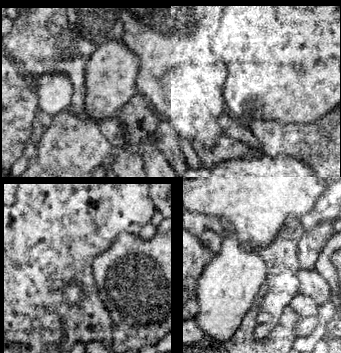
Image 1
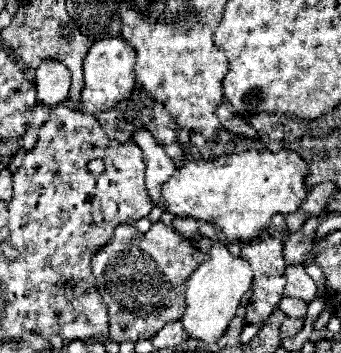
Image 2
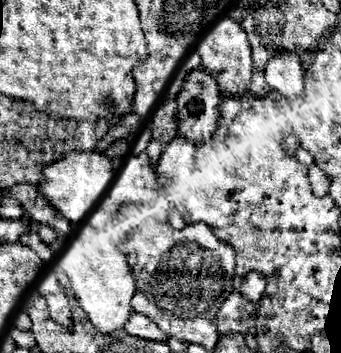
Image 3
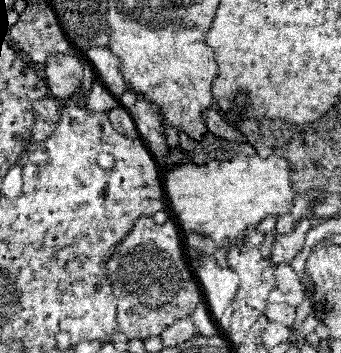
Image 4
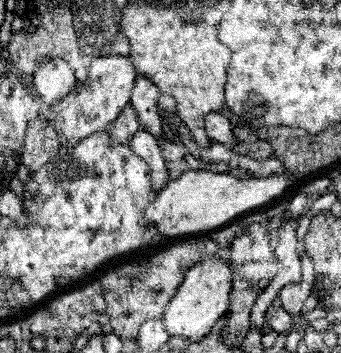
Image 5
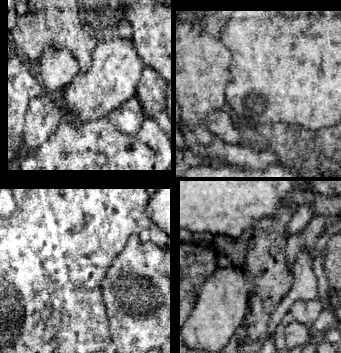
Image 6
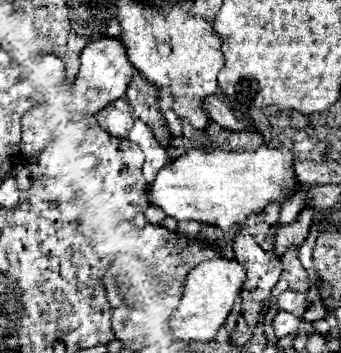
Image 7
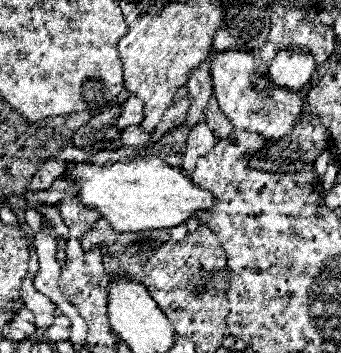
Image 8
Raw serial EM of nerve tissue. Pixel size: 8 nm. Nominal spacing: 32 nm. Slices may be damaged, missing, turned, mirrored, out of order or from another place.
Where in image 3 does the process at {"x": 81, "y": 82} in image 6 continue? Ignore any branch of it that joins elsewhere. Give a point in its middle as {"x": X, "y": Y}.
{"x": 225, "y": 53}

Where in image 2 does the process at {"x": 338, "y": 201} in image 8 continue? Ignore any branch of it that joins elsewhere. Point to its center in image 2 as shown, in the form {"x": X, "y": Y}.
{"x": 4, "y": 187}

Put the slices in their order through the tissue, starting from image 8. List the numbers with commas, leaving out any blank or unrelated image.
8, 5, 6, 7, 4, 2, 1, 3

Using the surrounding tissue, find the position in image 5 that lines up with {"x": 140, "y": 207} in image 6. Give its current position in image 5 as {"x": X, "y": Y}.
{"x": 148, "y": 211}

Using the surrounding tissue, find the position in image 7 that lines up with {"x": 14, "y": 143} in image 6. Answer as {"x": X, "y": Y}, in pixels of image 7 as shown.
{"x": 9, "y": 155}

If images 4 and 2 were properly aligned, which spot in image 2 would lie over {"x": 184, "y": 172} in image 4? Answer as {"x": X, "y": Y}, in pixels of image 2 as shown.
{"x": 195, "y": 167}

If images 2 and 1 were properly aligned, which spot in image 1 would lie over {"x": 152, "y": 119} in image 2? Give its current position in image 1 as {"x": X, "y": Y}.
{"x": 154, "y": 127}

